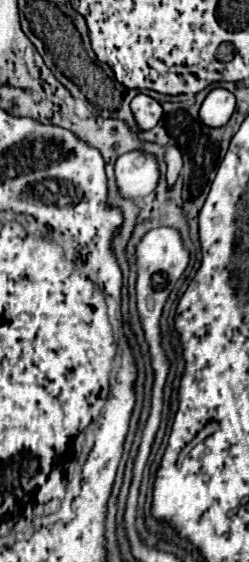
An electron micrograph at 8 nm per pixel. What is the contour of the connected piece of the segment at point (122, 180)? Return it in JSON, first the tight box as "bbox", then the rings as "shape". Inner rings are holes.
{"bbox":[114,152,158,200],"shape":[[[128,152],[116,160],[114,176],[120,196],[130,200],[144,198],[158,184],[158,164],[150,154]]]}

